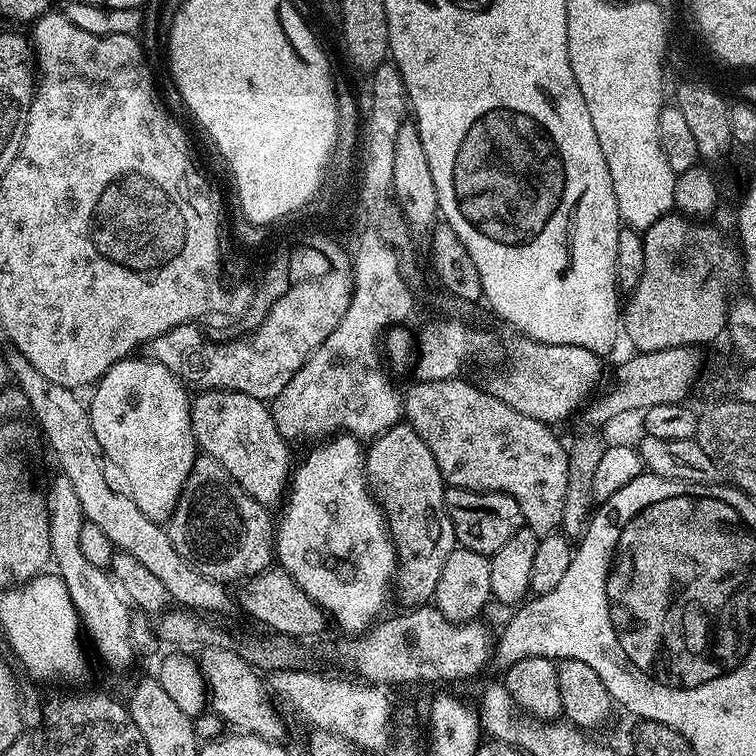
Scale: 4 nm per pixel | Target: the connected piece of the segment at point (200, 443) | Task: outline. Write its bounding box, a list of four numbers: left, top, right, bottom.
[190,388,294,506]

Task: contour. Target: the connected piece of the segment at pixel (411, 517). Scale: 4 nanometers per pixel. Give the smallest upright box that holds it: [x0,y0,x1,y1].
[364,422,458,606]

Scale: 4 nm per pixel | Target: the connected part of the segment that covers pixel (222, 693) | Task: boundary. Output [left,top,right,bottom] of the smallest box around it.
[198,647,284,742]

